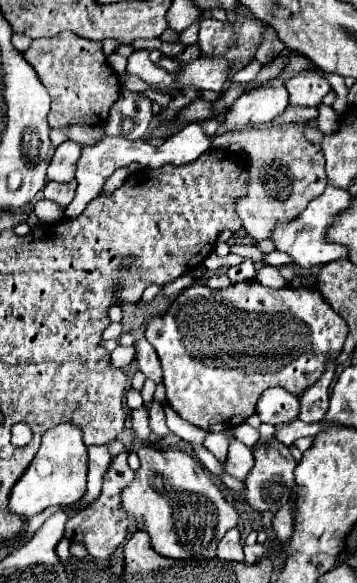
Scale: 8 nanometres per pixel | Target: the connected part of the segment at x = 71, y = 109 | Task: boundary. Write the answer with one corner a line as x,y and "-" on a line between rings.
65,30
51,38
33,40
31,46
23,52
23,58
33,66
41,84
51,96
49,126
61,128
71,124
87,126
105,126
111,106
121,94
121,84
117,74
105,60
101,42
85,40

